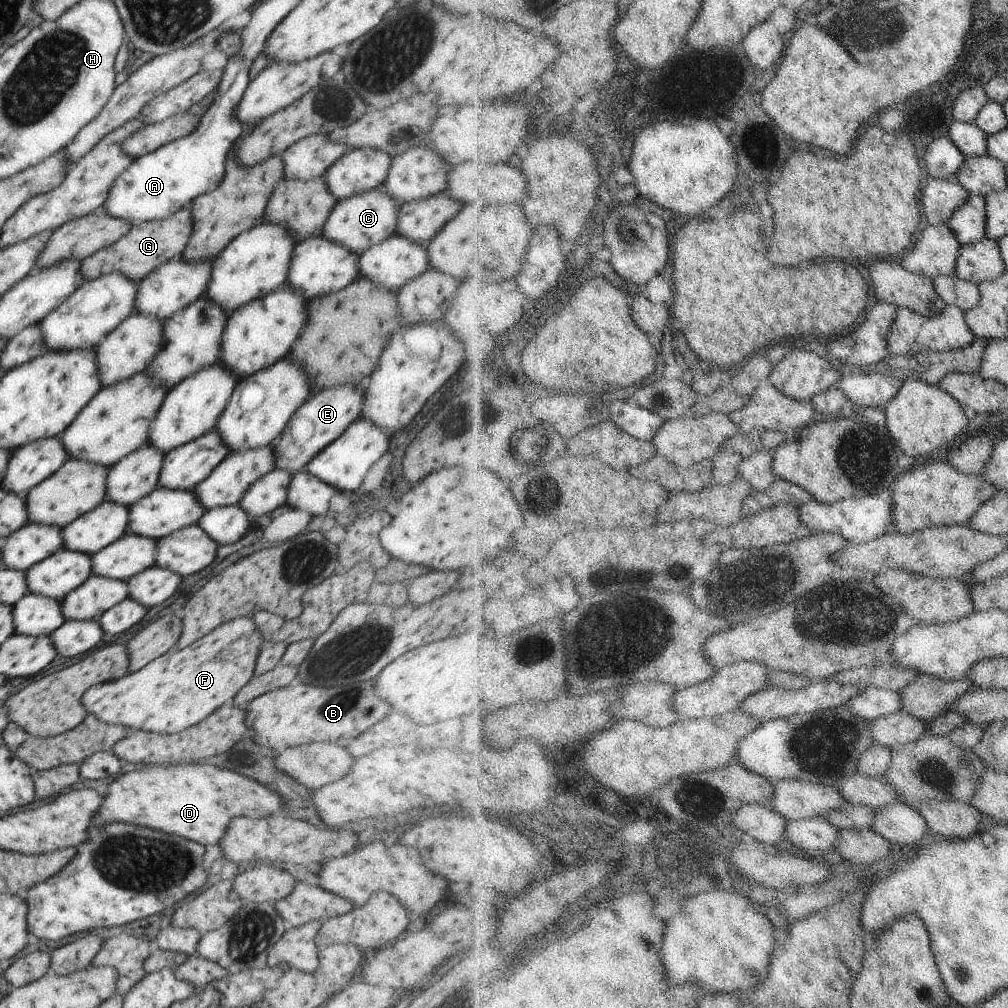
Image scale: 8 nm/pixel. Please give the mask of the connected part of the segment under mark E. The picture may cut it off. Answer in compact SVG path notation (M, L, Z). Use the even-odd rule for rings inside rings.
M352 384L336 386L322 390L310 398L292 417L283 433L272 444L277 458L277 468L292 471L296 474L304 470L309 460L324 450L333 440L357 419L361 418L364 409L365 390Z

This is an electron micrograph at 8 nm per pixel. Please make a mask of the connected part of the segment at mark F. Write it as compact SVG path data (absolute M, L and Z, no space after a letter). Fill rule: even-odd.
M236 618L228 624L218 626L216 630L212 630L210 634L196 640L184 650L174 648L133 674L128 673L120 679L88 688L82 696L81 704L87 713L108 725L121 725L133 731L160 732L160 735L166 735L166 732L183 732L184 728L198 724L206 716L211 716L224 702L232 700L238 690L253 678L262 642L262 634L253 620Z

